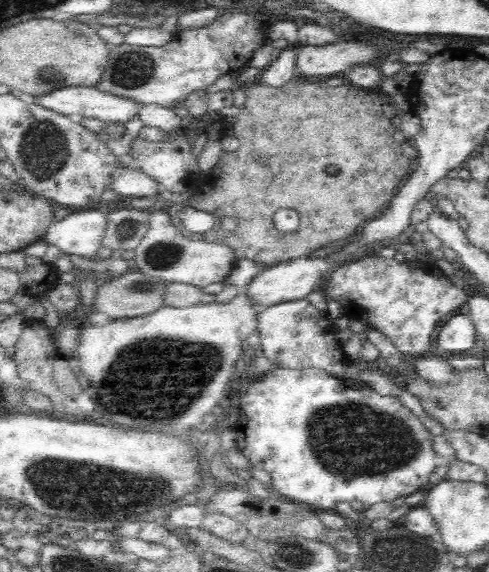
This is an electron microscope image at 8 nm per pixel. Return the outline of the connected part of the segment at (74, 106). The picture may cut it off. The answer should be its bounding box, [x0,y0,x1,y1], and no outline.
[35,86,137,123]

